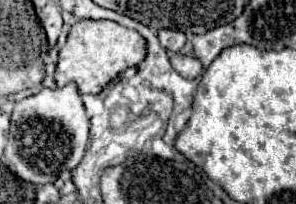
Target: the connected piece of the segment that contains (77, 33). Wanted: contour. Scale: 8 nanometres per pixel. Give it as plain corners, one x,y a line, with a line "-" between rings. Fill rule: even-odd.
82,19
70,27
66,45
58,53
58,67
56,67
56,83
64,87
66,83
76,83
82,95
86,93
100,93
110,81
114,81
120,73
130,67
136,67
146,57
146,39
116,21
94,21

